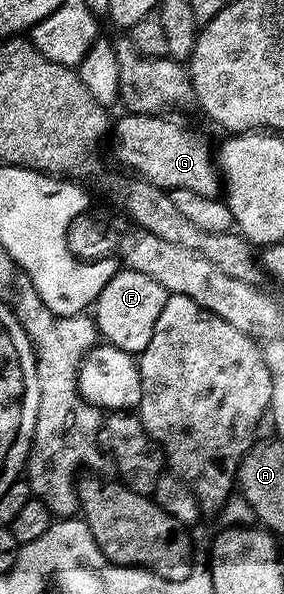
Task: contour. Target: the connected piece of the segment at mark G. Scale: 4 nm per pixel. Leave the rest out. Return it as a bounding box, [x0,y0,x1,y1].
[110,112,222,198]

